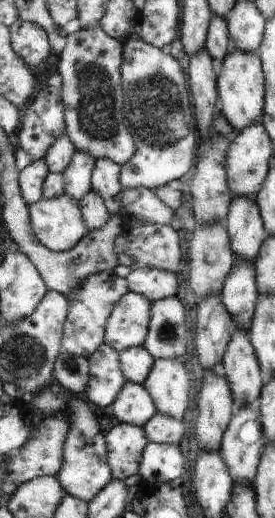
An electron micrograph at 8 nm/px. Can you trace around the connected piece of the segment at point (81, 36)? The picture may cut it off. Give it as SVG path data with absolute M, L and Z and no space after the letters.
M102 27L80 29L65 35L66 45L58 55L58 69L62 77L62 98L65 105L65 132L77 150L95 159L109 159L123 165L135 153L135 143L129 135L123 117L122 45L109 37Z

